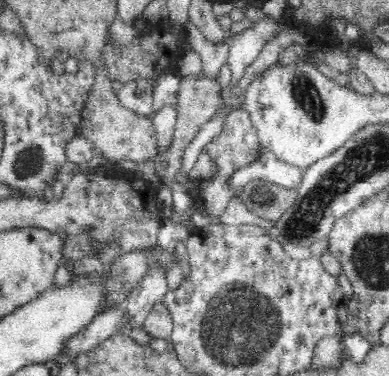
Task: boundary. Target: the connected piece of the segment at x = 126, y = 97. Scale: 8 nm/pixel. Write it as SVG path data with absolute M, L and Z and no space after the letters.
M134 78L123 83L117 98L124 107L141 116L150 116L154 111L155 86L150 78Z

